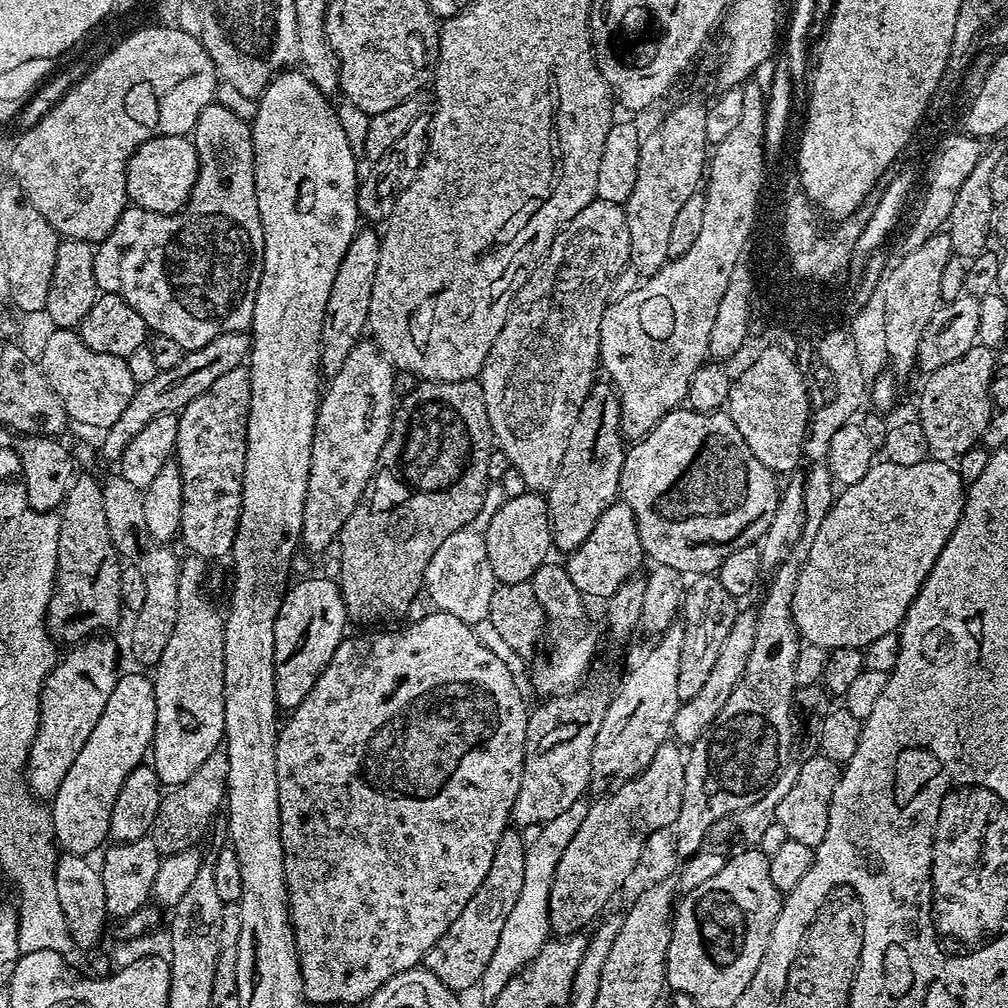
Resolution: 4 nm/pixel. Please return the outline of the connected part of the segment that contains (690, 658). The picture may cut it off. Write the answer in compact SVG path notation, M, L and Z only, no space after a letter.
M701 573L693 577L685 587L680 611L684 632L677 683L678 696L682 702L698 694L699 688L707 681L707 676L715 665L715 659L718 658L719 649L726 642L734 618L740 611L739 605L736 604L737 601L728 595L722 587L721 580L713 573Z

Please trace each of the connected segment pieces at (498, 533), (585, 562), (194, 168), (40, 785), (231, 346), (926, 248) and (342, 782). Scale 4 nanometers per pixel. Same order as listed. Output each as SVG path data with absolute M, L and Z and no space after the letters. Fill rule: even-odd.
M529 490L518 498L507 498L503 503L504 505L489 518L488 528L483 529L490 570L494 570L494 578L500 584L527 584L549 559L548 551L553 551L554 548L552 523L548 520L548 502L541 493Z
M623 502L611 504L594 522L594 530L590 530L590 538L582 542L582 546L575 548L573 552L567 553L566 567L570 582L579 590L581 597L601 596L607 598L612 596L622 582L628 577L639 573L640 563L645 563L644 547L638 538L638 526L630 506Z
M153 136L128 160L126 190L135 207L151 212L178 212L187 205L198 178L198 154L188 136Z
M102 638L85 639L71 649L73 652L65 656L63 653L42 686L40 725L28 751L26 769L28 787L37 797L55 796L58 786L62 786L62 778L66 778L66 770L74 766L78 750L86 746L86 738L90 738L98 718L102 718L102 710L106 710L106 702L110 702L110 694L114 694L118 679L116 644L98 639Z
M248 332L218 334L218 338L206 342L206 346L187 351L173 369L158 372L151 381L137 386L129 405L122 410L121 417L103 433L103 456L112 462L119 461L132 437L137 435L151 418L156 418L158 414L179 413L199 394L214 386L214 382L218 382L222 374L230 374L230 370L241 367L249 359L251 351L252 338Z
M947 231L934 233L918 250L910 250L901 255L901 260L893 268L887 269L888 285L885 310L887 363L897 377L903 378L911 368L917 367L916 355L922 342L922 330L926 330L926 322L934 318L940 299L942 286L942 270L946 270L946 262L953 255L952 243Z
M432 610L432 613L430 613L430 614L429 614L429 616L424 616L424 617L422 617L422 618L421 618L421 620L416 620L416 621L414 621L414 622L413 622L413 624L408 624L408 625L406 625L406 626L405 626L405 628L404 628L404 629L402 629L402 630L401 630L401 632L376 632L376 631L380 631L380 630L372 630L372 631L369 631L369 632L372 632L372 633L370 633L370 634L369 634L369 636L352 636L352 635L349 635L349 636L348 636L348 637L347 637L347 638L345 638L345 639L344 639L344 640L343 640L343 641L342 641L342 642L341 642L341 643L340 643L340 645L339 645L339 646L338 646L338 650L334 650L334 658L330 658L330 662L329 662L329 663L328 663L328 665L326 665L326 667L325 667L325 668L323 668L323 670L322 670L322 671L320 671L320 677L319 677L319 678L318 678L318 682L314 682L314 686L313 686L313 687L312 687L312 689L311 689L311 690L310 690L310 694L306 694L306 698L302 698L302 702L301 702L301 703L300 703L300 704L299 704L299 706L297 706L297 707L296 707L296 708L294 708L294 709L291 709L291 712L290 712L290 715L289 715L289 716L292 716L292 717L290 717L290 718L289 718L289 720L288 720L288 721L286 721L286 722L285 722L285 724L284 724L284 721L283 721L283 724L282 724L282 727L281 727L281 728L280 728L280 729L279 729L279 732L278 732L278 735L277 735L277 738L276 738L276 769L277 769L277 770L278 770L278 810L279 810L279 811L280 811L280 817L281 817L281 818L282 818L282 854L283 854L283 855L284 855L284 873L285 873L285 874L286 874L286 886L287 886L287 887L288 887L288 914L289 914L289 916L291 916L291 918L292 918L292 933L294 933L294 935L296 935L296 953L297 953L297 954L298 954L298 958L299 958L299 959L300 959L300 973L301 973L301 974L302 974L302 986L303 986L303 987L304 987L304 998L305 998L305 1000L307 1000L307 1001L308 1001L308 1003L309 1003L309 1005L312 1005L312 1006L316 1006L316 1004L356 1004L356 1003L358 1003L358 1002L359 1002L359 1000L360 1000L360 1003L361 1003L361 1002L367 1002L367 1001L368 1001L368 999L369 999L369 998L371 998L371 997L372 997L372 995L373 995L373 994L375 994L375 992L377 992L377 990L379 990L379 989L380 989L380 988L381 988L381 986L383 986L383 984L384 984L384 983L385 983L385 982L386 982L386 981L388 981L388 980L389 980L389 979L390 979L390 978L394 978L394 974L402 974L402 973L403 973L403 972L405 972L405 971L406 971L406 970L410 970L410 969L411 969L411 968L415 968L415 967L417 967L417 965L419 965L419 964L420 964L420 963L421 963L421 961L423 961L423 959L424 959L424 956L425 956L425 954L426 954L426 953L428 953L428 952L429 952L429 951L430 951L430 949L431 949L431 948L432 948L432 947L433 947L433 946L434 946L434 942L438 942L438 938L442 938L442 934L446 934L446 930L450 930L450 922L454 922L454 918L458 918L458 914L462 914L462 906L466 906L466 902L470 902L470 898L471 898L471 897L472 897L472 895L473 895L473 894L474 894L474 890L478 890L478 886L482 886L482 878L486 878L486 874L487 874L487 873L488 873L488 871L490 871L490 861L492 861L492 859L493 859L493 858L494 858L494 850L495 850L495 849L496 849L496 847L497 847L497 846L498 846L498 838L502 838L502 834L503 834L503 833L504 833L504 832L505 832L505 830L506 830L506 829L507 829L507 828L509 828L509 827L510 827L510 821L511 821L511 818L512 818L512 807L513 807L513 806L514 806L514 798L518 798L518 786L519 786L519 785L520 785L520 779L521 779L521 778L522 778L522 766L523 766L523 765L524 765L524 743L525 743L525 742L526 742L526 722L527 722L527 721L528 721L528 714L529 714L529 711L530 711L530 708L529 708L529 705L527 705L527 706L526 706L526 705L524 705L524 696L523 696L523 694L522 694L522 693L520 693L520 688L519 688L519 686L518 686L518 685L516 685L516 680L517 680L517 677L516 677L516 676L515 676L515 675L514 675L514 673L513 673L513 672L511 672L511 671L510 671L510 669L509 669L509 668L508 668L508 667L507 667L507 666L506 666L506 662L502 662L502 658L498 658L498 654L494 654L494 650L490 650L490 649L489 649L489 648L487 648L487 647L486 647L486 646L482 646L482 642L478 642L478 638L477 638L477 637L476 637L476 629L475 629L475 627L473 627L473 625L470 625L470 624L467 624L467 623L466 623L466 622L462 622L462 618L454 618L454 614L446 614L446 613L445 613L445 612L441 612L441 611L439 611L439 610Z

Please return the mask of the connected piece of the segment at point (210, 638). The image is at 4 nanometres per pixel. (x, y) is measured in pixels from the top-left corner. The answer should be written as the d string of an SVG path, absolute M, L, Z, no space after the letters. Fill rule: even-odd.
M185 555L180 561L180 573L178 574L178 622L174 622L174 634L170 634L170 642L166 642L166 651L163 652L162 658L154 666L154 673L151 677L154 686L154 702L156 703L156 729L150 749L150 767L156 772L156 777L160 779L161 785L169 789L177 788L198 766L202 766L204 759L210 754L214 754L221 747L224 739L224 616L204 597L204 575L207 574L209 565L203 556Z

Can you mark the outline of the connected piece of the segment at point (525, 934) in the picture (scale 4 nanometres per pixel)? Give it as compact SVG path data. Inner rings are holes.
M581 798L570 806L570 810L565 810L558 814L558 818L550 818L550 822L539 825L537 834L527 845L526 854L526 882L522 882L522 890L518 893L518 902L514 902L514 910L510 910L506 922L502 925L502 934L498 937L498 947L494 950L494 955L490 957L490 963L486 965L486 974L482 974L478 985L479 991L484 991L488 998L502 994L502 986L510 982L523 968L530 963L542 950L542 946L550 939L552 927L550 926L550 886L554 886L554 870L558 870L558 862L565 852L566 846L574 839L574 834L578 834L578 826L582 826L582 818L586 818L589 801Z

